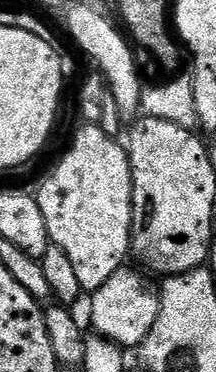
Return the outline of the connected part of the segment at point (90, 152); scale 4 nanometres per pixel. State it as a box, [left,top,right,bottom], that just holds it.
[35,123,133,291]

